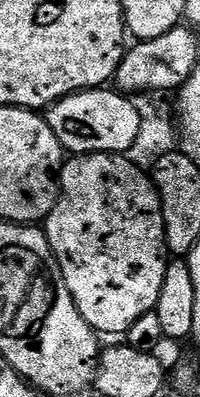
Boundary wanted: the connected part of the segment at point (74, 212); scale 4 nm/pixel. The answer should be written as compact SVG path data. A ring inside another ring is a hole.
M82 153L69 156L60 171L60 198L56 201L56 206L52 208L51 215L42 225L44 234L48 236L52 254L56 256L56 261L60 265L62 279L66 283L82 319L86 319L86 323L90 323L90 327L100 335L105 335L104 333L127 334L128 329L134 327L134 323L138 323L138 319L143 313L155 310L158 295L162 295L162 279L166 279L166 267L169 263L164 244L164 216L160 210L160 192L156 190L151 176L145 170L143 173L134 162L128 160L132 159L118 153Z

